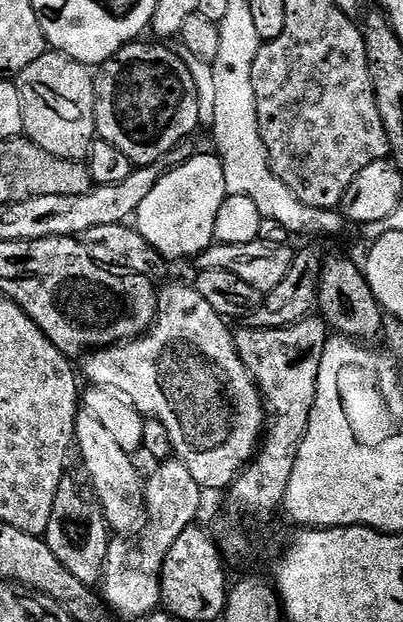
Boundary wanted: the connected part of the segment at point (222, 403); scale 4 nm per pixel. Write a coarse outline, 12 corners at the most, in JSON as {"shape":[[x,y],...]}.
{"shape":[[197,288],[161,290],[91,386],[164,423],[203,491],[229,490],[268,410]]}

